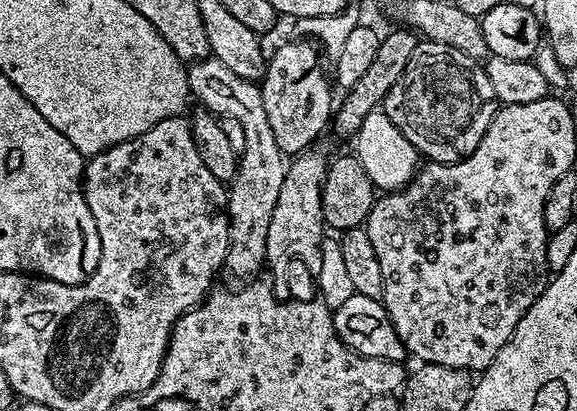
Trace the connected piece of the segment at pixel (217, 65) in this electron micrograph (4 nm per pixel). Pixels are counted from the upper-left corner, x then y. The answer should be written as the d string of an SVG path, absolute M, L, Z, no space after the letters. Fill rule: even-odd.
M213 55L195 61L189 66L190 91L195 98L199 97L201 108L210 110L215 115L237 119L244 127L244 147L238 158L238 174L228 185L226 212L230 214L230 242L226 256L225 272L234 277L250 279L265 261L268 261L268 223L272 223L272 211L276 208L276 199L280 199L280 187L284 184L284 175L288 164L287 154L280 151L276 135L272 135L272 126L268 123L268 114L264 111L264 99L261 88L248 79L240 79L236 71L224 67Z

